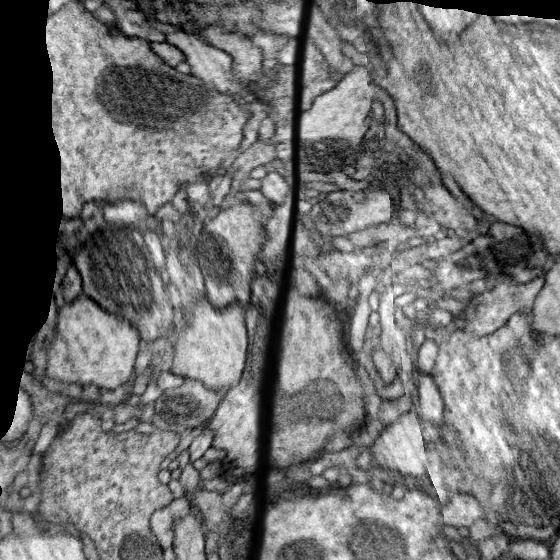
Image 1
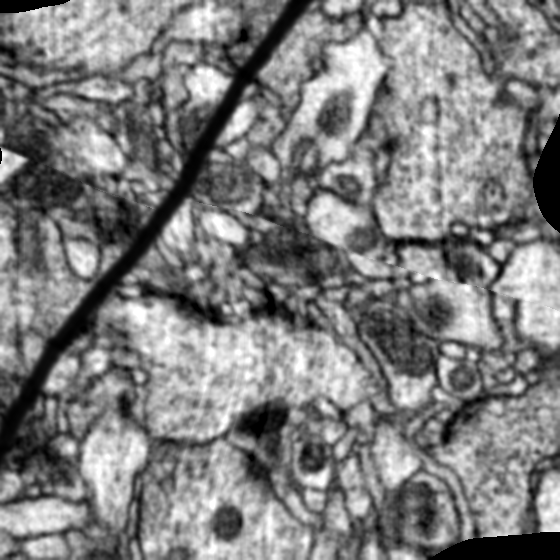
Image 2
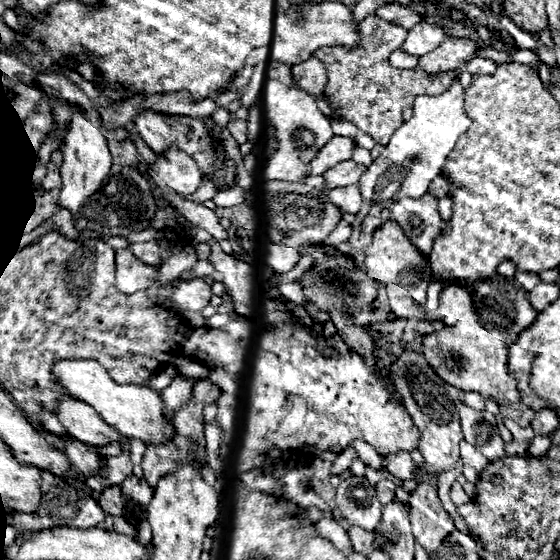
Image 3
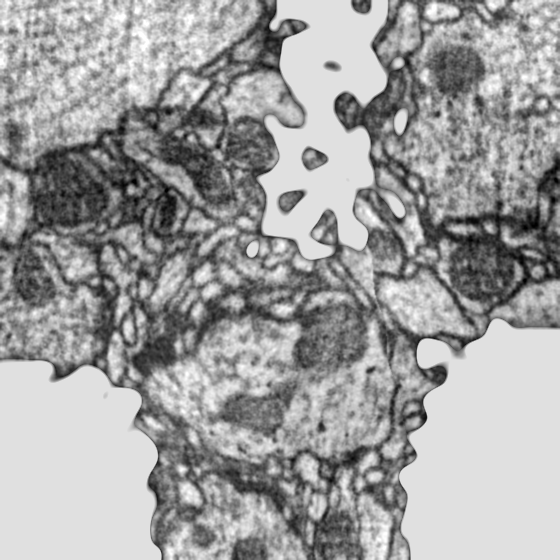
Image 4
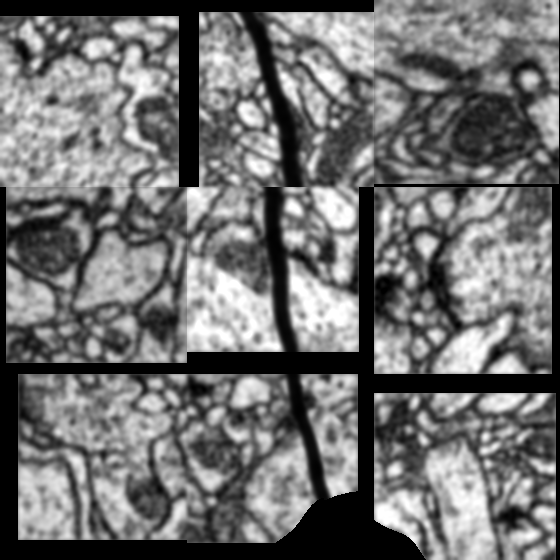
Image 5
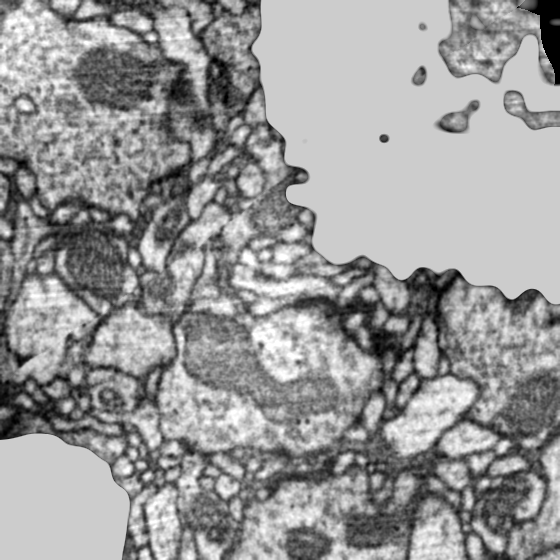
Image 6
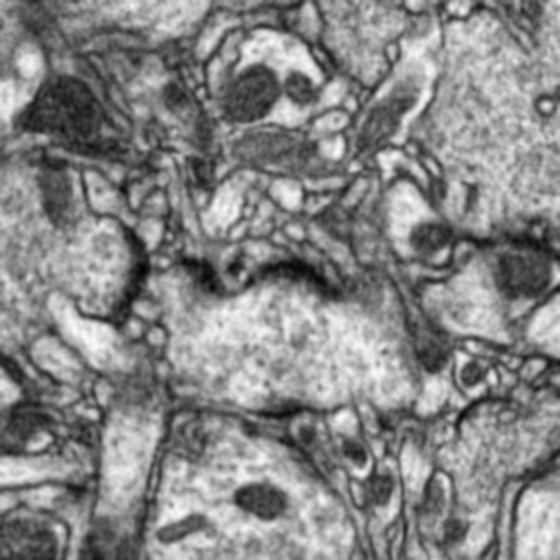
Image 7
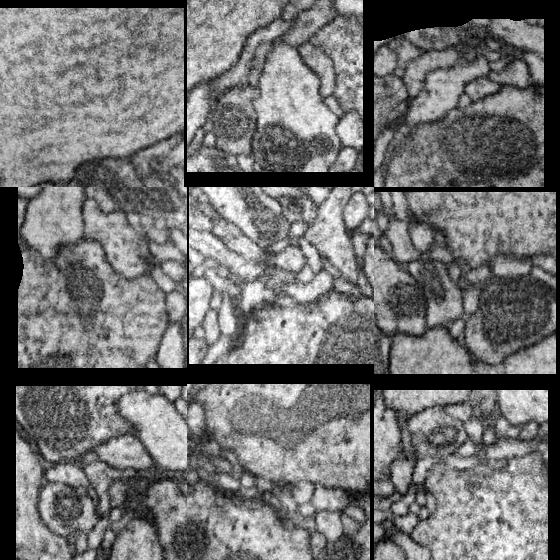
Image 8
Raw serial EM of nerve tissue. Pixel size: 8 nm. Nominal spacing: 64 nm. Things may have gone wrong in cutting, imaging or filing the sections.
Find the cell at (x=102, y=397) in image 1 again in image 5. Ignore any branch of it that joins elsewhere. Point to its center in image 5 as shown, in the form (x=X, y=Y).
(x=67, y=329)

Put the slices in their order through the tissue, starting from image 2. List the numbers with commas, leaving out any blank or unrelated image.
2, 3, 7, 5, 4, 6, 8, 1

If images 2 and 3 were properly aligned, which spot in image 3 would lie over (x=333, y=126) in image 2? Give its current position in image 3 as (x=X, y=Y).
(x=414, y=167)

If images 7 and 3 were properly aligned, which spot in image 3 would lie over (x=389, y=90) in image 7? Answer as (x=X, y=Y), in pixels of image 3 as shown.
(x=404, y=144)

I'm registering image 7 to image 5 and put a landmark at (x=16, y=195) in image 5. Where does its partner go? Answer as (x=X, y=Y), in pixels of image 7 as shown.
(x=553, y=206)

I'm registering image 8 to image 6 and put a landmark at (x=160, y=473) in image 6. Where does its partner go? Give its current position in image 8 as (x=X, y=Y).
(x=392, y=517)

